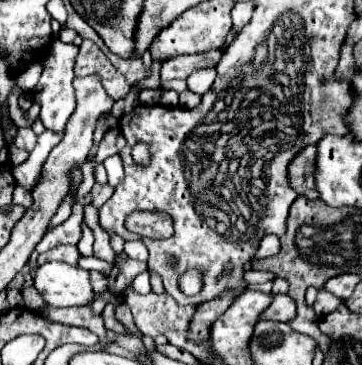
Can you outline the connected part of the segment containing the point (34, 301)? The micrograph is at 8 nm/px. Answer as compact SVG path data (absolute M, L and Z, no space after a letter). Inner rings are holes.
M34 286L32 288L24 288L22 296L24 296L24 306L26 308L30 308L34 312L38 312L38 310L44 308L44 298L34 290Z

